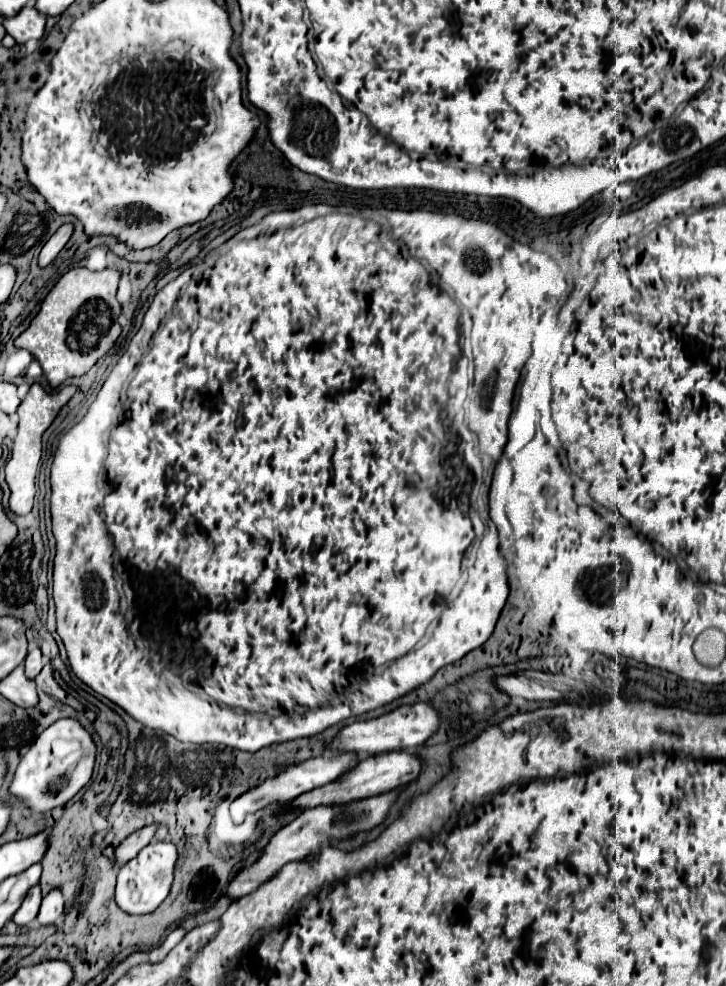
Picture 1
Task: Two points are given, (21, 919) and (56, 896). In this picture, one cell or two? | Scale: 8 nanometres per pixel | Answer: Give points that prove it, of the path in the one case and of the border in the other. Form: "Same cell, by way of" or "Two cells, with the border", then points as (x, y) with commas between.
Two cells, with the border (35, 921), (41, 907), (43, 896)

